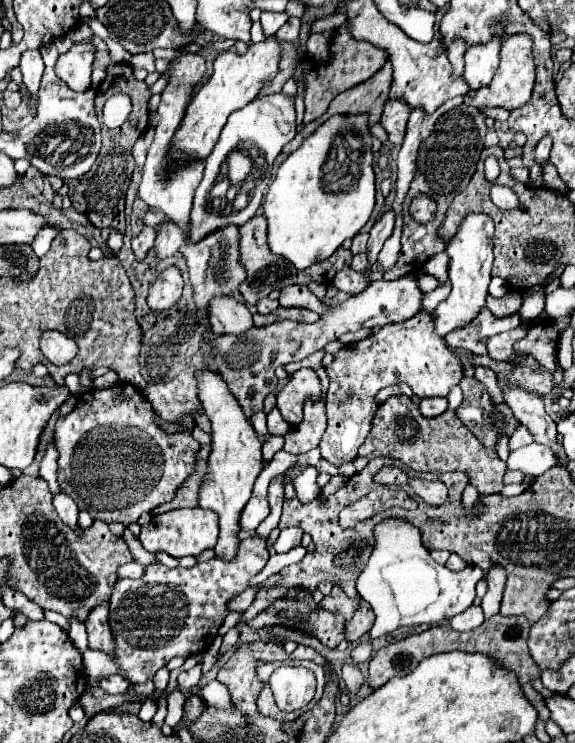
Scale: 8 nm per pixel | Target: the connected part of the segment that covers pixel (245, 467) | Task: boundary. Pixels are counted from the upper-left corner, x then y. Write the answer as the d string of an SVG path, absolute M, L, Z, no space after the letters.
M203 367L195 377L199 381L199 399L205 415L211 421L211 435L213 435L211 453L207 459L207 473L199 487L199 507L213 509L219 515L221 533L215 545L215 555L231 559L237 551L239 513L251 497L253 481L261 473L259 457L263 443L255 433L253 425L249 423L249 419L243 415L243 407L239 407L239 401L235 399L235 395L231 395L231 389L227 387L227 381L223 379L223 375L219 375L219 371Z

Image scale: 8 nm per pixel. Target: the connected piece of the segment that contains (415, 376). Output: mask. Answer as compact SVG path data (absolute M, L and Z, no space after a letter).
M427 311L409 321L383 327L379 333L343 347L327 367L331 387L323 393L327 403L327 431L319 443L321 455L339 465L343 459L355 459L359 445L365 441L373 415L377 411L375 393L387 385L405 381L413 383L417 397L447 397L451 387L459 385L463 375L461 353L447 347L445 339L435 333L433 317Z

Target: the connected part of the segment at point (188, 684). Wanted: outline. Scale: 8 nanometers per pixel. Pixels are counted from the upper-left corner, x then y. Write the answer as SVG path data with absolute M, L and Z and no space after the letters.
M197 663L197 665L195 665L193 669L189 669L189 671L181 671L179 677L177 677L179 687L183 687L183 689L193 689L193 687L197 687L199 679L201 679L201 663Z

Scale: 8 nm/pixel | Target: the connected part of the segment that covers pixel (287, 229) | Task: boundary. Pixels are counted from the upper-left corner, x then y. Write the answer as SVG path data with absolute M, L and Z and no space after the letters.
M333 115L279 165L263 201L273 253L305 269L327 259L345 239L353 239L365 227L375 207L371 141L367 115Z

